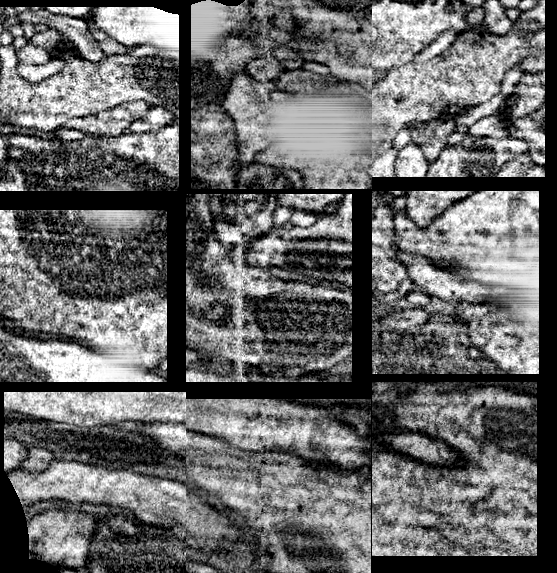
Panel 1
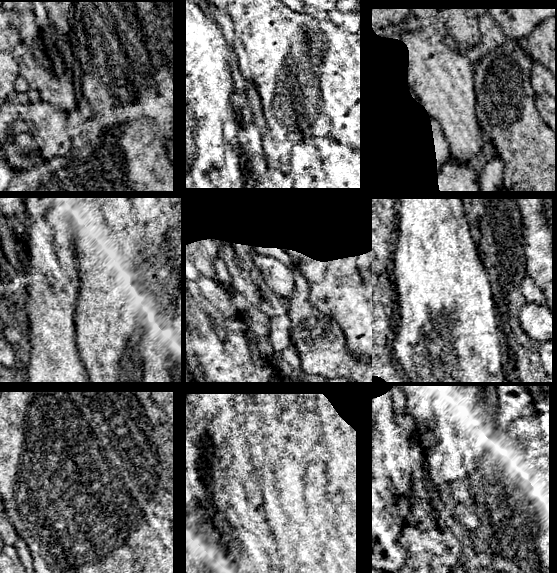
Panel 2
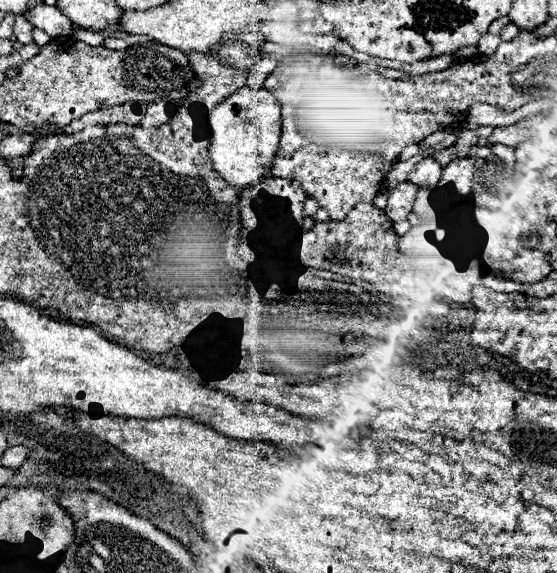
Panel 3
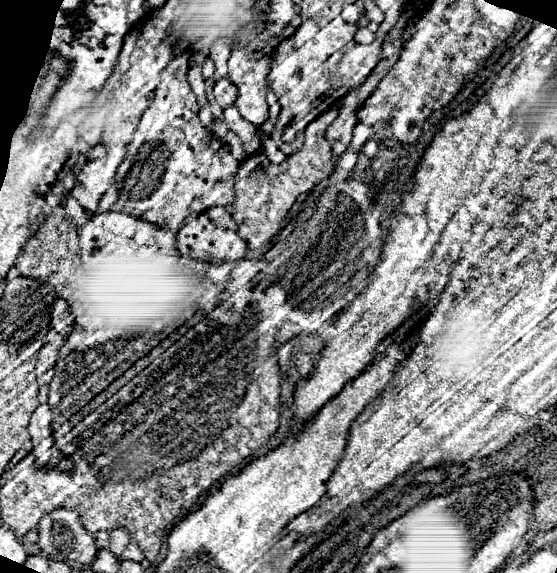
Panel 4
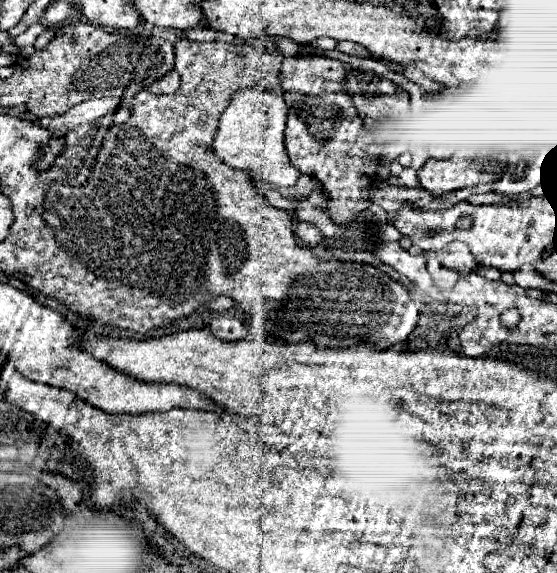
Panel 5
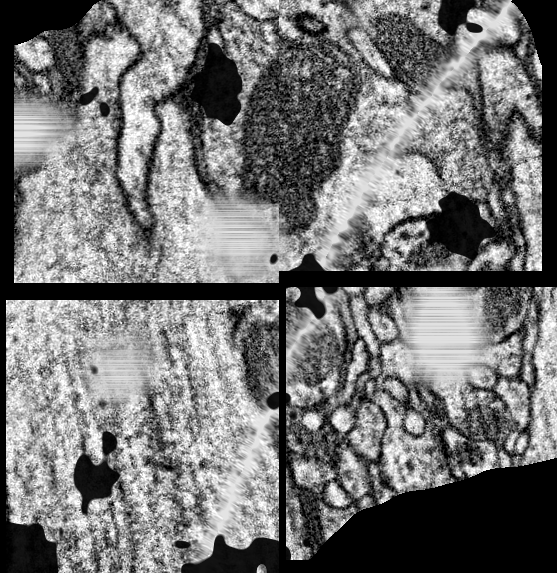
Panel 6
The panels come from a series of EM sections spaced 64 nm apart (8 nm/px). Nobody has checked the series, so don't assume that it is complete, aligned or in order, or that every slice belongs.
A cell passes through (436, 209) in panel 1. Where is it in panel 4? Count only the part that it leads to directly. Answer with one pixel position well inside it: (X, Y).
(254, 52)

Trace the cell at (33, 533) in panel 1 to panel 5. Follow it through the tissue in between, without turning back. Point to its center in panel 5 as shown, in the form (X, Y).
(6, 510)

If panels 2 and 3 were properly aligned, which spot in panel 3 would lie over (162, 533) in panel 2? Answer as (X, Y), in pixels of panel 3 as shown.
(32, 271)

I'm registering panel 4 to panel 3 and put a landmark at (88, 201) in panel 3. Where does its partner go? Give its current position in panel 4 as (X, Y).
(119, 419)

